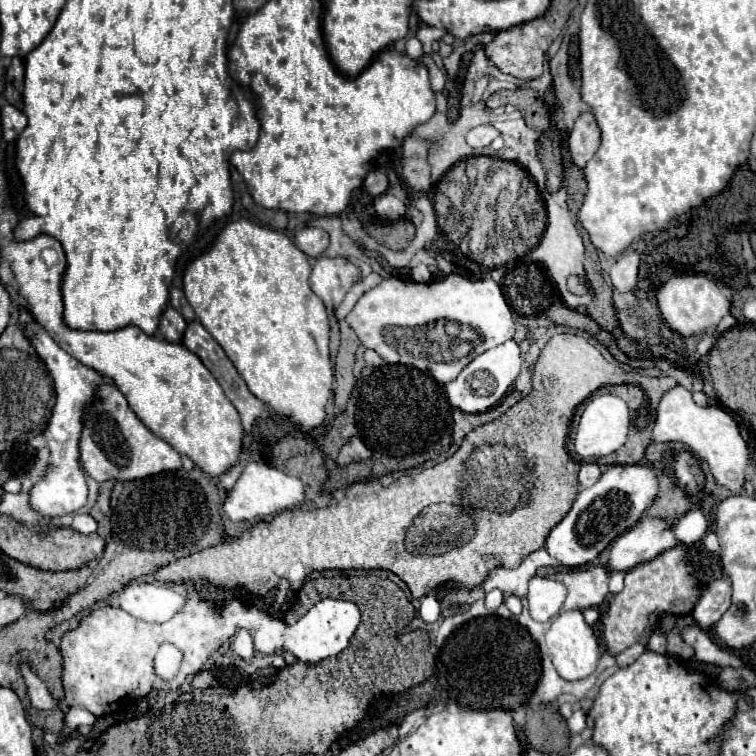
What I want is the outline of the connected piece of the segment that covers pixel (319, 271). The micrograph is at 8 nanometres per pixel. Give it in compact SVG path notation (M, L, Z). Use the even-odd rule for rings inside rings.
M346 256L336 258L316 258L312 264L310 288L318 298L322 298L328 312L332 312L348 290L362 280L362 270L352 264Z

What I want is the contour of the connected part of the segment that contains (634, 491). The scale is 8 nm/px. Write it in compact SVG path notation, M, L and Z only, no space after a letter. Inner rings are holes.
M640 464L608 466L600 480L578 492L570 512L552 528L546 538L546 550L562 566L584 566L592 562L618 534L638 524L644 510L652 504L658 492L658 478L652 468Z

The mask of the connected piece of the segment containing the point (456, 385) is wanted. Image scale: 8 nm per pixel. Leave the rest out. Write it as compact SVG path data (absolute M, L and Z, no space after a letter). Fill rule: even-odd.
M506 340L504 344L486 350L484 354L476 356L460 374L458 378L454 378L452 382L446 384L446 394L448 400L454 408L462 410L462 412L486 412L488 408L492 408L494 404L498 404L506 392L510 390L510 386L516 382L518 374L520 374L520 366L522 366L522 352L520 346L516 344L516 340Z

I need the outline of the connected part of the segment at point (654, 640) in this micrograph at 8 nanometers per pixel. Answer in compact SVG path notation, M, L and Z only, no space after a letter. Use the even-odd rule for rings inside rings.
M654 632L650 636L650 640L648 640L648 648L654 650L654 652L658 652L658 654L664 654L666 652L666 634Z

